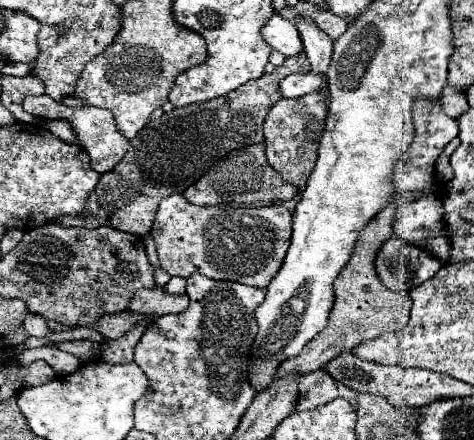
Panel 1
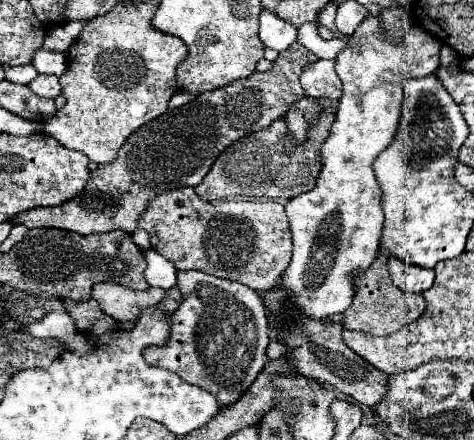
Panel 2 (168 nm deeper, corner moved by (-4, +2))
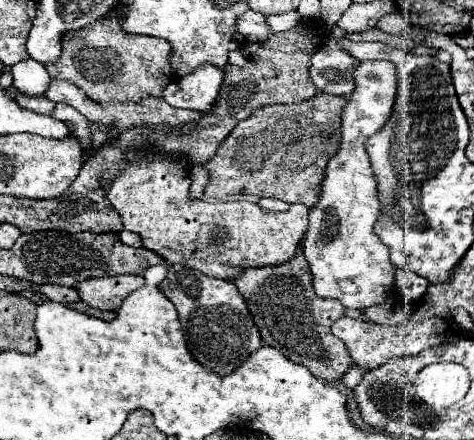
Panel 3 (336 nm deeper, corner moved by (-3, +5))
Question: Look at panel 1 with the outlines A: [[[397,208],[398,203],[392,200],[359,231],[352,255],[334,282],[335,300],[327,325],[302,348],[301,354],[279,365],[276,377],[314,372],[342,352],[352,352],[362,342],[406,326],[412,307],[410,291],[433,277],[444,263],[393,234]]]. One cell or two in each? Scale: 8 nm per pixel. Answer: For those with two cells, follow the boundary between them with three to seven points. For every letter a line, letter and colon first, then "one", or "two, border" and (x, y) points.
A: two, border (392, 233), (376, 251), (373, 262), (375, 273), (378, 279), (390, 289), (409, 292)

